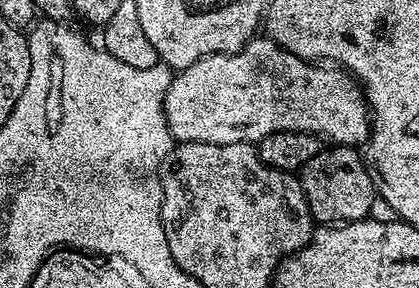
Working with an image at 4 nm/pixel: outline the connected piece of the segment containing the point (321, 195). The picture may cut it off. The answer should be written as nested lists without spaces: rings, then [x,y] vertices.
[[[325,146],[299,173],[303,194],[307,198],[309,213],[321,226],[350,224],[352,220],[364,220],[375,199],[373,179],[364,155],[353,146]]]

